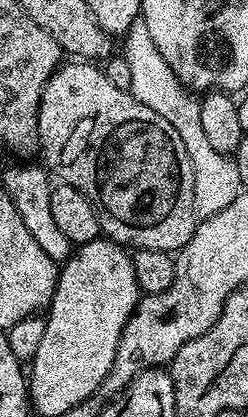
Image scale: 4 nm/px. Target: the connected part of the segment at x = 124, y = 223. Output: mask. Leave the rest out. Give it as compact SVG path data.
M63 62L56 68L49 78L49 82L43 88L41 102L39 103L38 151L41 156L43 152L42 163L55 176L56 174L59 175L58 179L62 183L81 190L81 194L85 194L85 198L89 198L89 202L93 202L93 206L97 210L99 227L106 239L113 240L116 244L130 246L135 250L148 248L149 250L175 254L178 253L180 248L186 246L189 238L193 238L197 223L195 207L193 206L193 166L189 154L185 150L185 142L181 142L181 134L177 134L177 130L173 130L173 126L169 126L169 122L165 122L165 118L161 118L161 114L157 114L149 106L137 102L137 98L132 96L130 92L117 90L117 86L113 86L113 82L109 82L109 78L104 74L102 67L91 62Z

